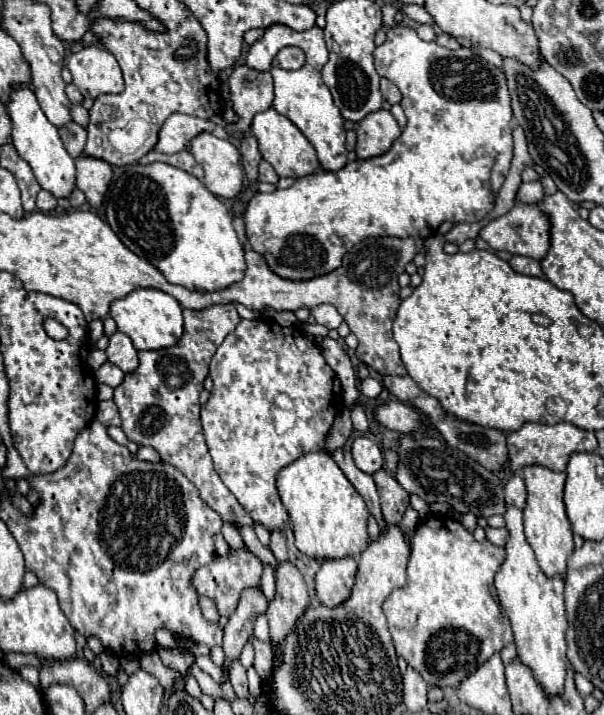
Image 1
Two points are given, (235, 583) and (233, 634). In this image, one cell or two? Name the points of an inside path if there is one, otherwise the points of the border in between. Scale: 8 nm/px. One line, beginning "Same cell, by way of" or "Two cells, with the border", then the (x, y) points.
Two cells, with the border (229, 618), (234, 614), (234, 611), (236, 611), (236, 607), (238, 607), (242, 591), (249, 589), (261, 590)

